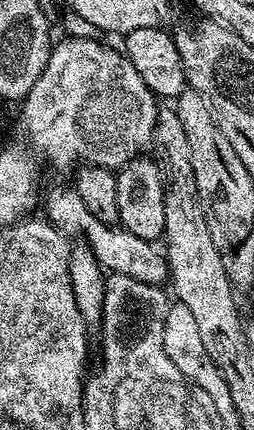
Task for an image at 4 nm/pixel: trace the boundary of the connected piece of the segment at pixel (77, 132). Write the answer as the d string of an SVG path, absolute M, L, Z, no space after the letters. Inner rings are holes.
M63 38L60 42L58 39L51 47L51 55L41 76L37 76L37 84L33 84L22 98L23 115L19 122L23 125L23 134L31 141L32 148L44 154L53 165L74 167L79 163L105 166L115 172L151 146L160 105L127 55L115 50L91 38Z

